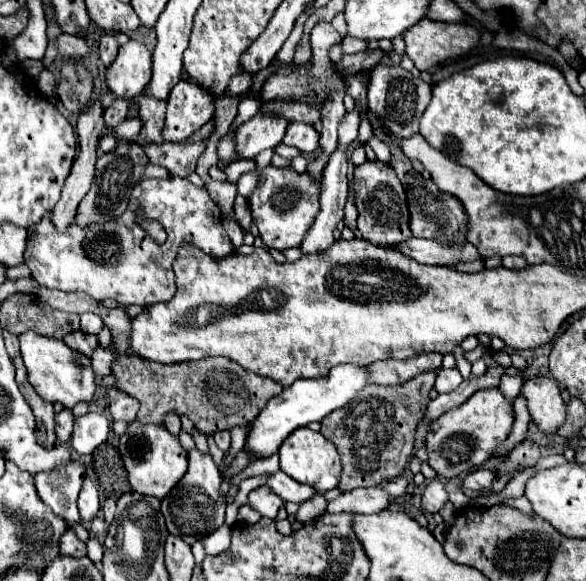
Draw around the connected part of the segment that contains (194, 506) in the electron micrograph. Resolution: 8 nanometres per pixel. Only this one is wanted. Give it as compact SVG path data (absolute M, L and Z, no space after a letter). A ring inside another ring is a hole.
M196 448L188 452L188 472L184 478L172 488L172 492L160 502L160 512L166 518L168 532L172 536L178 536L186 540L190 546L208 534L212 534L216 528L224 524L224 510L226 510L226 500L220 492L220 472L216 464L212 462L210 454L200 454Z

